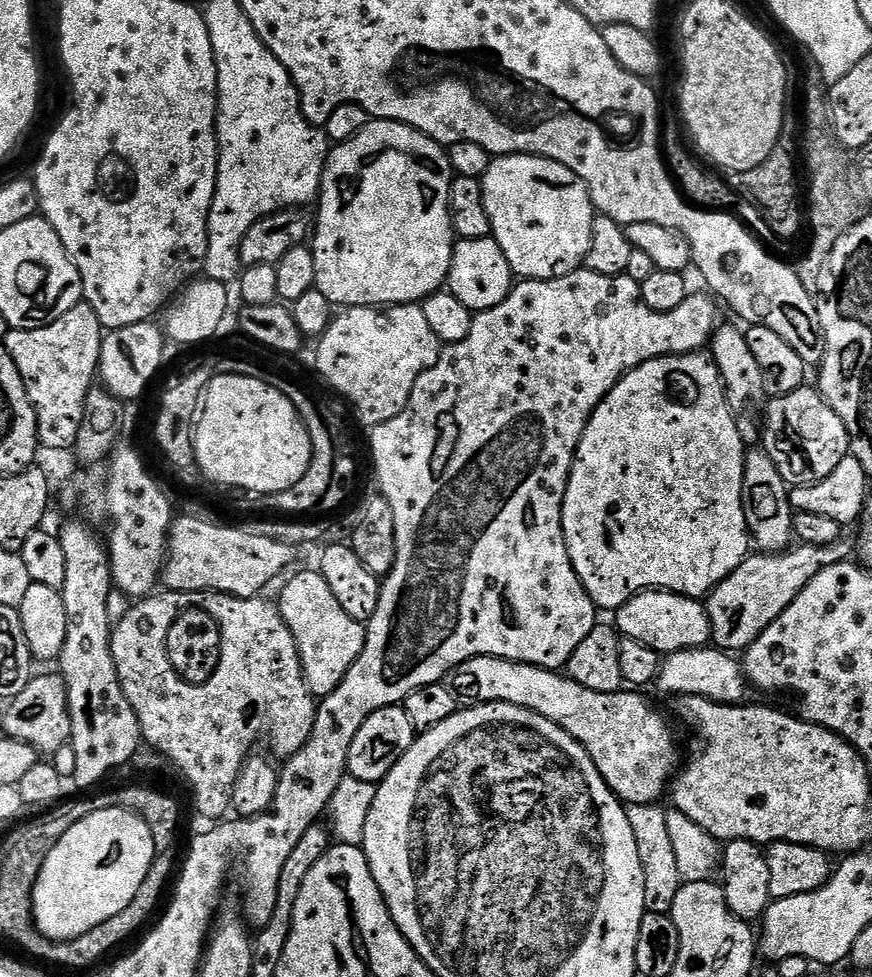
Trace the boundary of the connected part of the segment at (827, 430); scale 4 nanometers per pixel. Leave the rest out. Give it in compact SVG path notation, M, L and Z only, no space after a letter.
M802 386L785 396L769 399L768 421L762 424L763 435L769 440L766 450L778 466L778 474L789 486L813 484L826 478L826 474L830 474L830 470L850 452L842 418L830 410L815 387L808 387Z

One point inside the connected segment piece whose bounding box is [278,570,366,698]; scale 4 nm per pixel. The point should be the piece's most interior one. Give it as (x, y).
(329, 641)

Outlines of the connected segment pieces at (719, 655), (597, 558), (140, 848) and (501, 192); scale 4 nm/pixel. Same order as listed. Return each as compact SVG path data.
M715 646L691 648L681 652L670 652L663 657L660 675L656 677L655 687L669 692L672 698L682 696L701 696L715 704L738 704L750 692L741 661L735 655L722 652Z
M688 352L685 356L655 356L654 359L642 362L637 368L630 370L608 391L606 398L592 411L580 445L576 447L576 457L572 459L572 473L568 475L562 510L562 526L570 562L582 586L586 586L590 598L596 603L597 609L618 609L636 593L649 590L704 598L730 574L734 574L738 566L742 566L742 562L750 554L750 533L744 513L745 455L746 445L738 434L738 426L728 405L728 393L724 391L720 371L707 355Z
M103 808L97 812L86 814L50 850L50 854L42 862L42 868L32 887L32 923L43 936L51 940L73 940L86 930L94 930L94 926L102 926L114 914L122 914L134 894L138 894L138 886L146 882L146 874L156 861L158 845L154 842L154 834L150 826L137 812L125 808Z
M531 154L501 156L493 159L492 165L486 170L486 174L482 178L482 183L484 185L486 214L490 218L490 226L492 227L491 237L498 242L498 246L502 246L502 254L506 254L506 262L510 262L512 271L517 277L526 280L553 280L559 276L575 272L577 268L581 267L587 261L588 251L590 250L592 223L596 220L598 213L592 207L592 199L588 193L588 187L584 185L582 178L578 178L578 174L574 174L574 170L570 170L553 160L547 160L545 156L534 156Z

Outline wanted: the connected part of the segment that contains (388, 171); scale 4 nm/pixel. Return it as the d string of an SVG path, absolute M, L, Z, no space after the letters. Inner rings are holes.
M369 119L362 130L358 130L358 134L354 134L354 138L337 143L335 147L329 151L327 160L324 161L324 177L320 179L320 195L318 197L318 205L320 204L320 213L314 216L314 235L310 240L312 257L314 258L314 274L316 275L316 283L314 285L322 294L326 294L326 298L334 306L341 309L346 308L378 308L381 306L391 306L393 304L420 304L428 296L432 296L435 292L441 291L445 287L448 279L448 271L452 265L452 250L454 247L454 233L452 230L452 215L448 207L450 206L450 186L454 179L452 163L448 160L447 151L437 140L431 140L426 134L422 134L417 128L411 128L409 124L399 124L396 120L378 120Z

